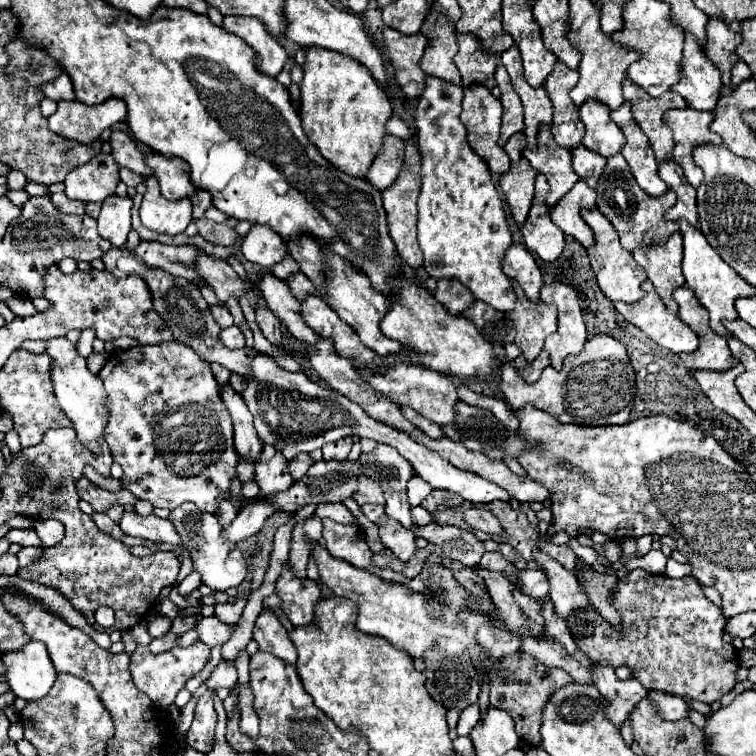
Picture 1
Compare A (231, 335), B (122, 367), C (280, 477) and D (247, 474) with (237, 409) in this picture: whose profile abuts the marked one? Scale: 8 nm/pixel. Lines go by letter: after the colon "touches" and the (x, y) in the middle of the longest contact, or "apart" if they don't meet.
A: apart
B: touches (230, 418)
C: touches (259, 452)
D: touches (247, 457)

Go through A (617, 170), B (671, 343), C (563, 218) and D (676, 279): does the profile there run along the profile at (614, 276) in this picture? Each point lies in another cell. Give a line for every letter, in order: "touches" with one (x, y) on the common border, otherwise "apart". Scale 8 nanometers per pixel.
A: touches (615, 230)
B: touches (637, 300)
C: touches (589, 226)
D: touches (639, 265)

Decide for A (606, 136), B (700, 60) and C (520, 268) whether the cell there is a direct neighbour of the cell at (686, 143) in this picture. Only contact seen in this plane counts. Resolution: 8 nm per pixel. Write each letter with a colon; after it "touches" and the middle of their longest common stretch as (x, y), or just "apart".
A: apart
B: touches (699, 109)
C: apart

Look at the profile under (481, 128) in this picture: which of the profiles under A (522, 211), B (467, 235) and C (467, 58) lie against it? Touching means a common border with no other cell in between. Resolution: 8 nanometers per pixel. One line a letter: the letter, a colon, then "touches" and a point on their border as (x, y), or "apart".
A: touches (509, 159)
B: touches (466, 135)
C: touches (477, 83)

